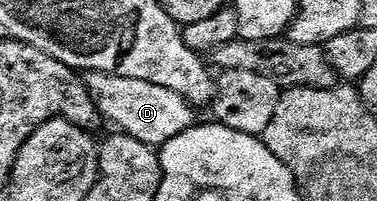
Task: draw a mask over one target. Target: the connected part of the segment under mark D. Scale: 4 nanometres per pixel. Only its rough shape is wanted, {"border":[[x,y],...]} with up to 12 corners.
{"border":[[90,72],[85,82],[112,128],[162,148],[196,126],[173,89]]}

